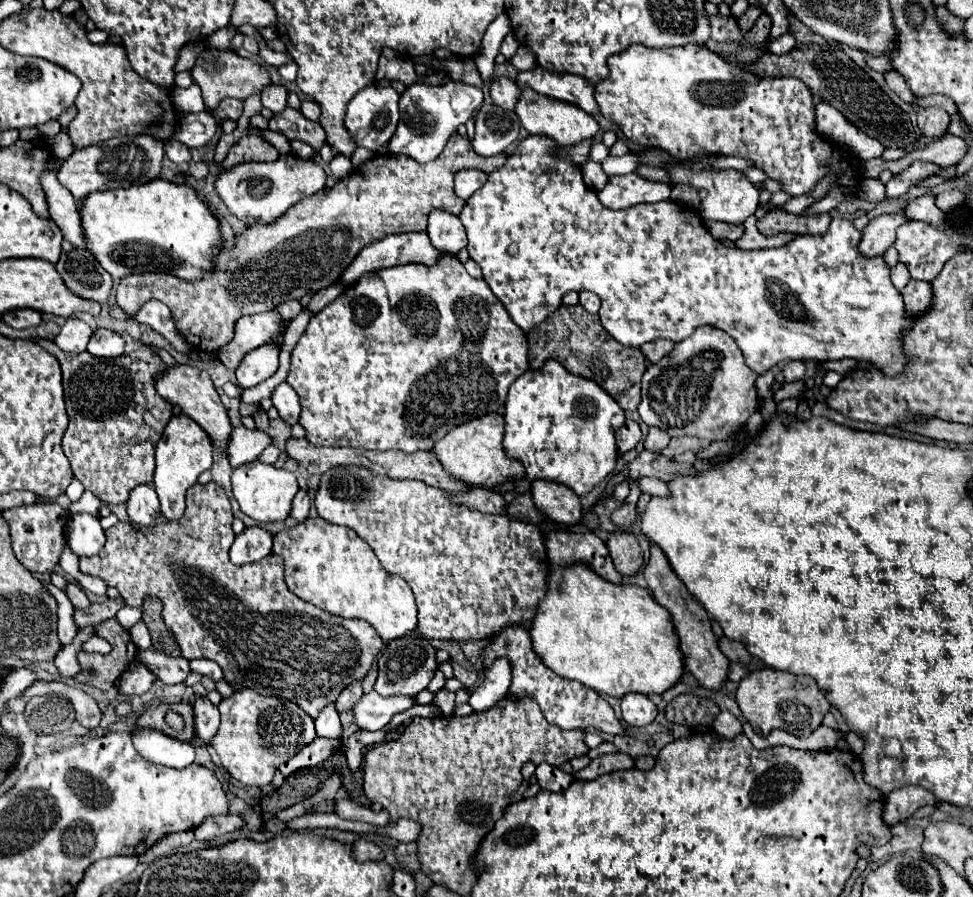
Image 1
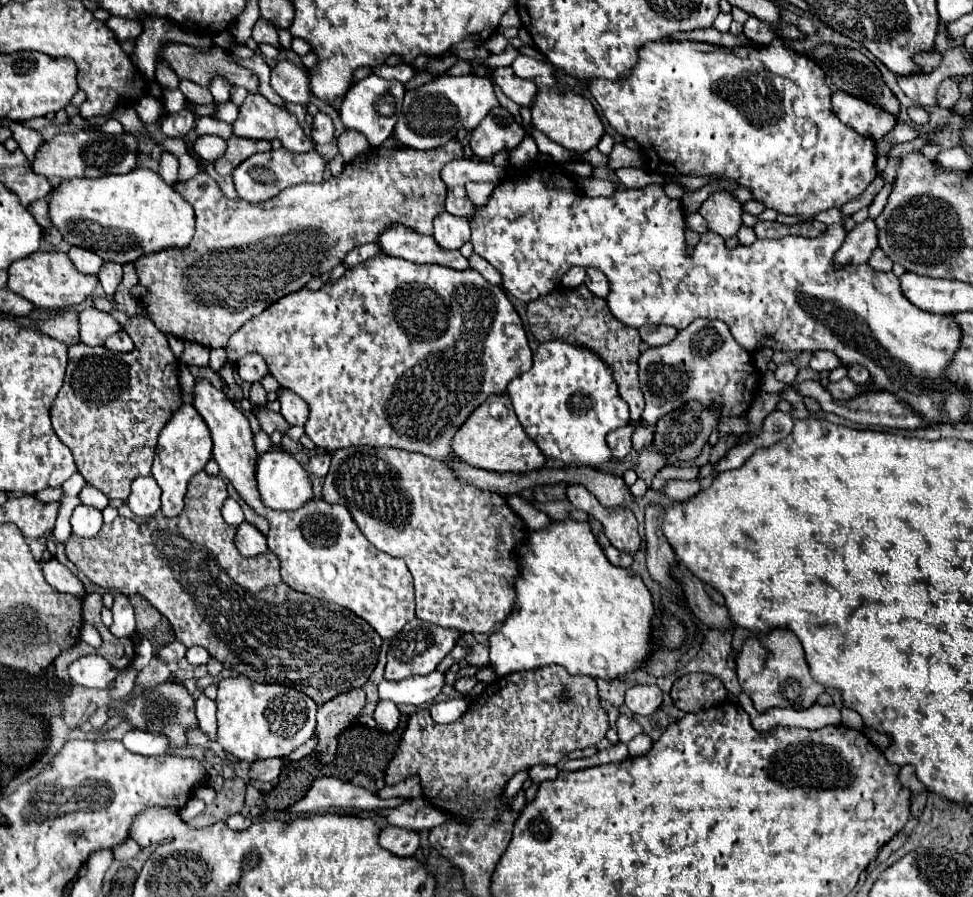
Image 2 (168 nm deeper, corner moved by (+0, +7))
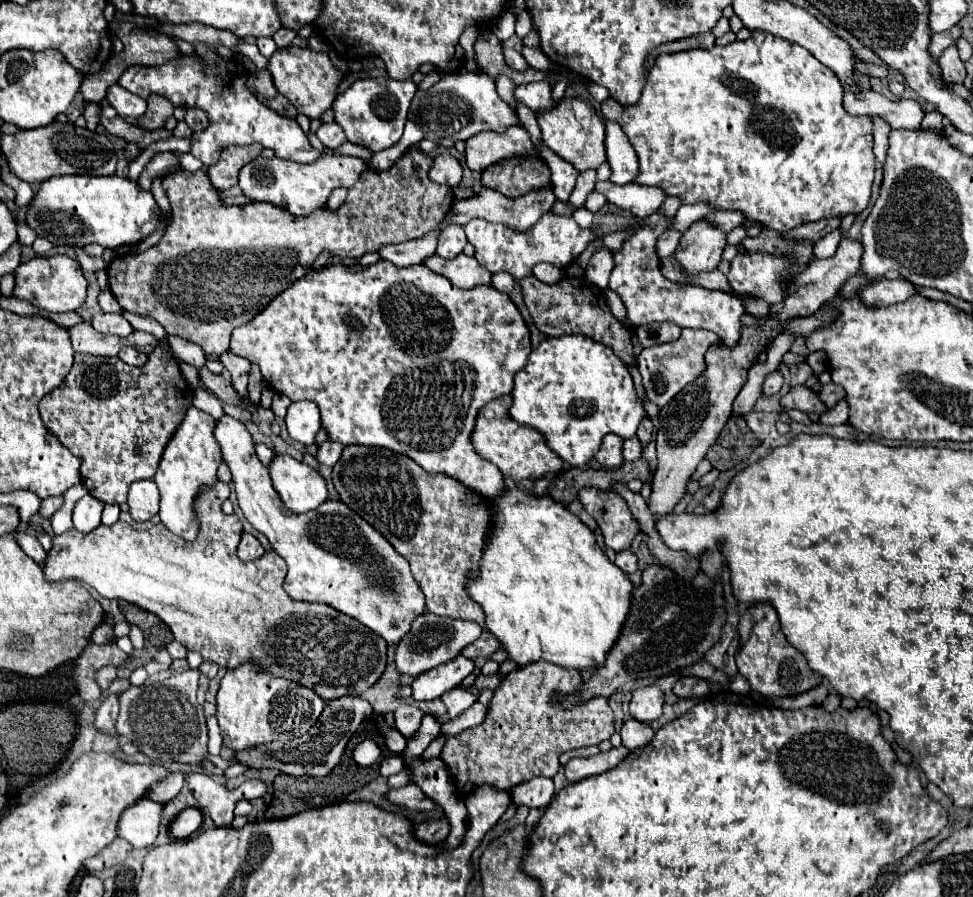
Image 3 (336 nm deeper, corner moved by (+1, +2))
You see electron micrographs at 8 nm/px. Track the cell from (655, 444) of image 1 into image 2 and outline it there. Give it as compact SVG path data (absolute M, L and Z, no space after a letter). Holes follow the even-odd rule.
M639 426L633 430L633 450L643 450L653 442L653 432L645 426Z

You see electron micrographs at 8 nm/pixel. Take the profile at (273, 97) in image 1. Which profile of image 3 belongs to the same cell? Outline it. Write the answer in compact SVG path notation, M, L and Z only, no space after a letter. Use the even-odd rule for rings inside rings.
M306 47L278 49L268 61L268 69L272 73L274 87L278 89L278 93L284 95L296 107L298 113L304 113L310 119L320 117L328 107L332 107L332 103L336 99L338 83L344 77L340 71L336 71L332 67L326 53L314 53ZM338 73L340 73L340 77L338 77Z

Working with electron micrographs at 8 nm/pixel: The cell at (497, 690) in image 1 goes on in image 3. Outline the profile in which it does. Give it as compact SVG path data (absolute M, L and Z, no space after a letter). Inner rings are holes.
M504 489L504 495L500 499L496 499L496 531L492 533L492 539L488 539L488 545L484 549L478 579L470 579L470 583L468 583L468 595L482 605L482 609L486 613L486 627L500 641L500 647L508 653L508 659L514 661L518 667L524 667L524 665L530 665L536 661L550 661L558 667L576 669L576 671L584 671L584 669L594 671L594 669L602 667L606 663L606 655L616 645L616 641L622 633L622 625L630 613L632 591L634 591L634 585L626 577L626 573L622 573L606 557L606 553L596 545L594 533L576 515L572 515L562 503L556 503L550 497L534 497L520 489Z

